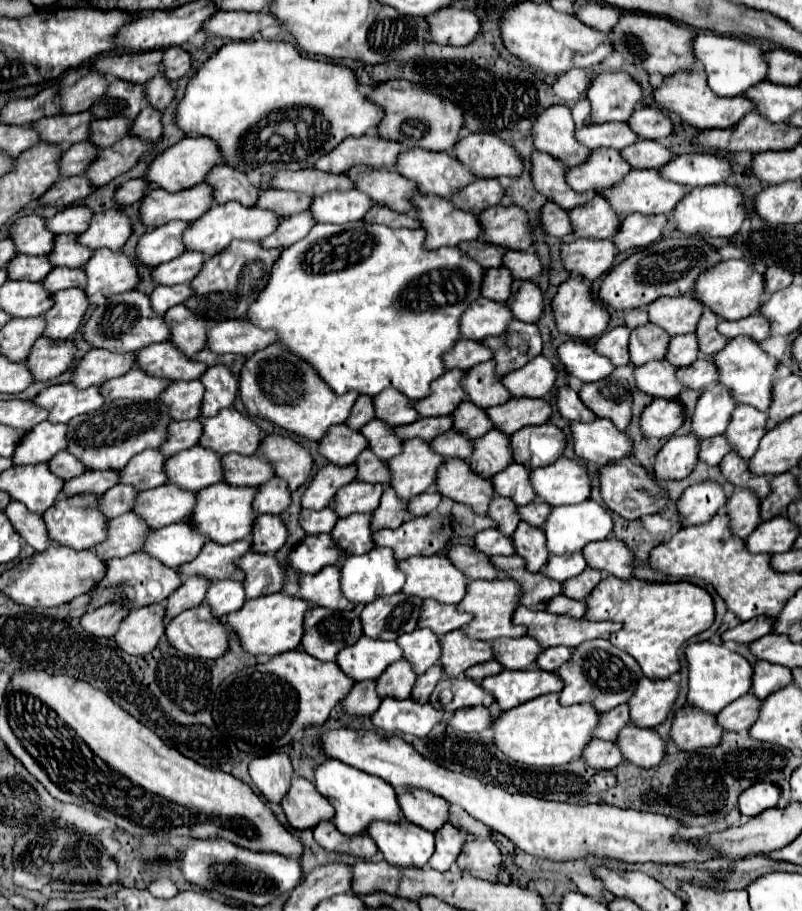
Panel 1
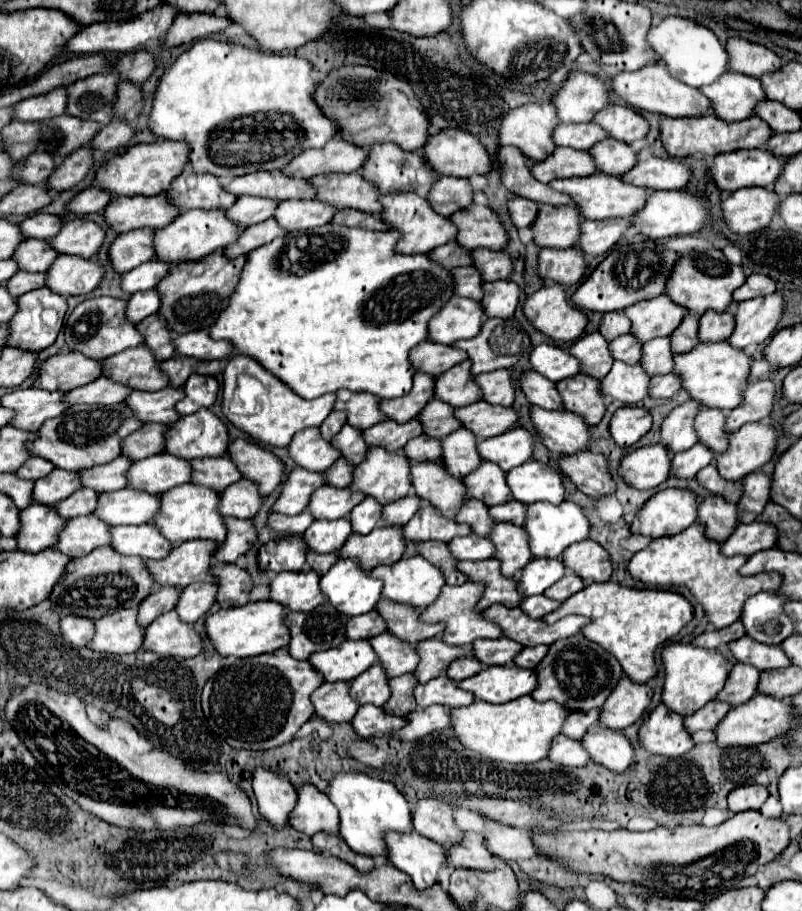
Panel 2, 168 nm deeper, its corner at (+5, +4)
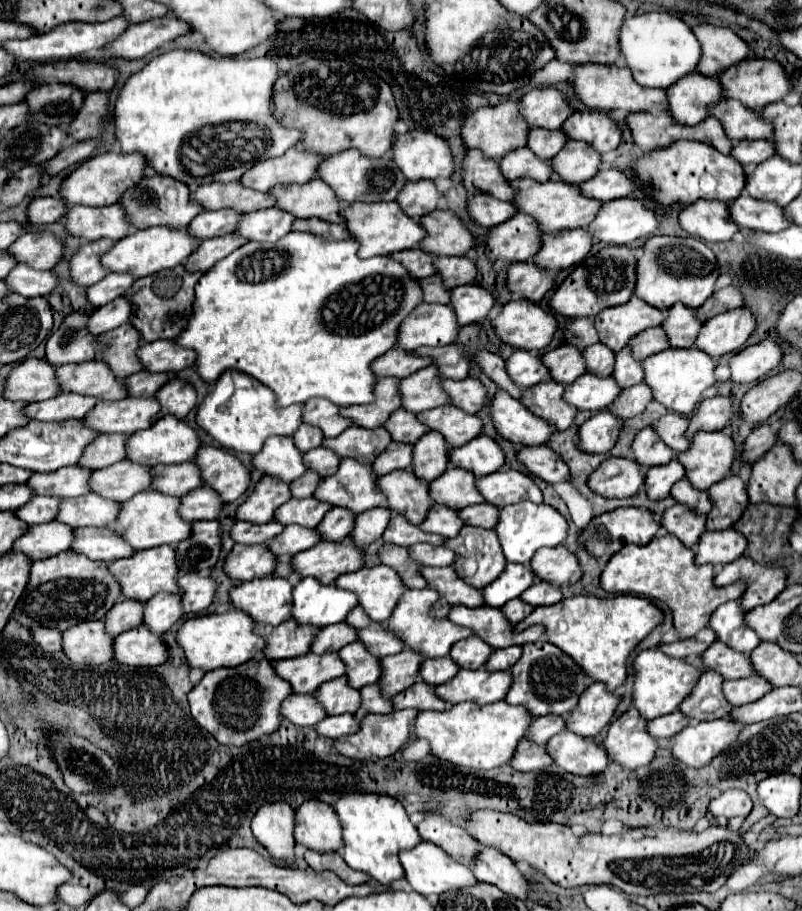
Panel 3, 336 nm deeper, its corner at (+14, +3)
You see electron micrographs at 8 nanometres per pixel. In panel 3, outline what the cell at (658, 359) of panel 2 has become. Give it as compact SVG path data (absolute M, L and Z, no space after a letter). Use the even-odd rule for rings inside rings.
M628 347L622 349L620 353L616 353L616 363L614 363L612 377L614 377L614 381L618 381L618 387L622 387L622 389L632 387L632 385L644 381L640 361L636 361L632 357L632 353L630 353Z

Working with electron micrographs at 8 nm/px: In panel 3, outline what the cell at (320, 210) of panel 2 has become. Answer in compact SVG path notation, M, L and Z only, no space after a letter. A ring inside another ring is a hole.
M270 207L242 215L242 221L238 221L238 229L234 229L234 235L258 243L278 241L280 237L290 233L292 223L294 217L290 213L282 213L278 207Z

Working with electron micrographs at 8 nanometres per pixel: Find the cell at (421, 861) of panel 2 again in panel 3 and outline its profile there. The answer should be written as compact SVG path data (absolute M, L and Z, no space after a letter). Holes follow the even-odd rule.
M426 841L418 843L418 845L416 845L414 849L410 849L410 851L402 851L402 853L400 853L400 863L402 863L402 867L406 869L406 879L408 879L408 883L410 883L412 889L418 891L420 895L430 895L430 893L442 895L442 893L452 891L452 889L464 889L464 887L470 887L470 885L478 885L478 879L474 877L474 873L472 873L466 865L454 861L454 859L452 859L446 851L442 851L438 845L432 845L432 843L426 843Z

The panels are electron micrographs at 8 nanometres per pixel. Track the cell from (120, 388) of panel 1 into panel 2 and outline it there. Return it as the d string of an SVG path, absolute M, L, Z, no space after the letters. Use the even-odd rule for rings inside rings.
M105 376L67 392L65 400L69 404L119 404L131 394L131 388L123 388L123 384L115 384Z

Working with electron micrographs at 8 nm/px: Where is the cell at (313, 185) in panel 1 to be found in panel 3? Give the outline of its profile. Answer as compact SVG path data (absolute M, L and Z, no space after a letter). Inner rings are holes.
M240 181L232 183L210 183L200 185L190 199L194 203L200 203L202 209L214 211L214 209L238 209L238 213L252 213L258 209L268 209L276 205L276 199L268 193L260 193L254 189L242 187Z

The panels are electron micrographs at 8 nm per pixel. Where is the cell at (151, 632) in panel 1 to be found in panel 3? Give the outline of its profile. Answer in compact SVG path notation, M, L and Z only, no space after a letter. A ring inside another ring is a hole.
M82 621L82 625L74 625L62 633L62 651L66 657L76 663L76 665L102 665L112 659L114 649L112 649L112 637L104 631L104 621Z

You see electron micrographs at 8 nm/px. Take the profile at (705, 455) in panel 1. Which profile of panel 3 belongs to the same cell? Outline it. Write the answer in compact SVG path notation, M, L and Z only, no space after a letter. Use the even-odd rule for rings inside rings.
M672 459L666 465L658 465L658 467L650 467L646 471L646 479L644 479L644 491L646 497L652 501L660 501L664 497L670 495L670 489L676 481L680 481L686 475L684 467L680 465L680 461Z

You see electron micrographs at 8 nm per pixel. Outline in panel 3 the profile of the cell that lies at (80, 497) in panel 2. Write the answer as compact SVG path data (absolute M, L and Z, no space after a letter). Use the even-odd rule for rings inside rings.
M32 497L26 505L22 505L22 509L16 509L14 515L28 525L48 523L54 521L58 513L58 503L58 497Z

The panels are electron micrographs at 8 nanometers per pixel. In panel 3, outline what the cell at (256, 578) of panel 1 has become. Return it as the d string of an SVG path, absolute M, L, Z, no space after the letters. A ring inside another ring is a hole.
M186 573L178 577L178 587L182 591L182 611L198 613L212 603L216 583L210 577L200 577L198 573Z

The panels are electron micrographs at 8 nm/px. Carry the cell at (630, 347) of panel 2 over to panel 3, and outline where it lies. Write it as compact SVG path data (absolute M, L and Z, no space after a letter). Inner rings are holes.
M590 345L582 351L582 357L586 357L586 373L592 373L596 377L608 377L614 369L614 353L602 345Z

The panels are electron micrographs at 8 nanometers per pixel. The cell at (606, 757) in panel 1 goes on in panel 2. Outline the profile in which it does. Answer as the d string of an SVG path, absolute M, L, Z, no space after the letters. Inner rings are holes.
M561 734L553 740L549 760L555 760L557 764L563 764L563 766L587 766L591 762L591 756L587 756L579 740L571 740Z

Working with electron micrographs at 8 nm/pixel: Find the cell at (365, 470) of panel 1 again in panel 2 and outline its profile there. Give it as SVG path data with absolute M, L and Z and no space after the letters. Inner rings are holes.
M339 458L331 468L327 468L325 476L327 476L327 484L337 486L337 488L347 488L351 484L351 476L353 476L355 466L347 464L347 460Z

